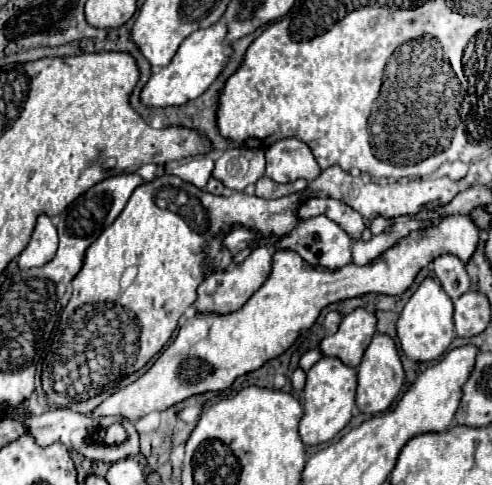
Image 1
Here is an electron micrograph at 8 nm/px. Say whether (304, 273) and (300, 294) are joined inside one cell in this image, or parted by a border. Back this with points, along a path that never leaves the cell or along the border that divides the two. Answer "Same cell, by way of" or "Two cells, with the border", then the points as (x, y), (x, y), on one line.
Same cell, by way of (298, 284)

